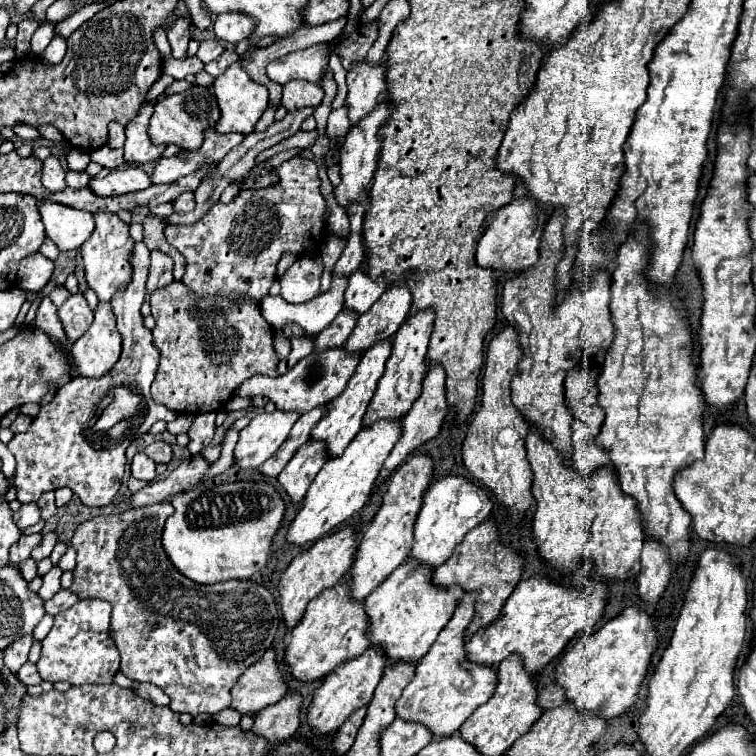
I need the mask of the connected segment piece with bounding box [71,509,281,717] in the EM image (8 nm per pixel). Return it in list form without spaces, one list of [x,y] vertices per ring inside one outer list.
[[[135,509],[127,511],[127,513],[117,513],[117,515],[103,515],[103,517],[95,517],[91,521],[85,521],[83,525],[79,525],[75,529],[75,535],[71,539],[71,545],[75,547],[77,551],[77,567],[73,571],[73,585],[71,585],[71,591],[79,597],[79,599],[105,599],[113,605],[113,619],[111,619],[111,625],[113,625],[113,639],[115,639],[115,645],[121,653],[121,673],[133,681],[139,681],[139,683],[153,683],[157,685],[159,689],[163,689],[169,697],[171,697],[171,707],[173,711],[177,713],[189,713],[191,717],[197,717],[197,715],[215,715],[223,709],[229,707],[229,691],[231,687],[235,685],[237,677],[249,667],[253,665],[255,661],[259,661],[263,657],[263,653],[271,647],[273,643],[273,637],[275,637],[275,631],[281,623],[281,615],[279,615],[279,609],[275,605],[275,599],[273,595],[263,587],[263,585],[257,585],[253,581],[237,581],[237,579],[229,579],[225,581],[225,597],[223,597],[223,589],[217,591],[215,587],[209,587],[209,585],[199,585],[195,581],[189,581],[185,575],[177,573],[177,569],[173,569],[173,565],[169,565],[169,559],[165,557],[165,551],[161,549],[161,533],[159,529],[137,529],[135,527]]]

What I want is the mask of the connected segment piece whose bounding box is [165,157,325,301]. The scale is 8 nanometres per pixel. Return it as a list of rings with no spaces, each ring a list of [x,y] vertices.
[[[293,157],[289,161],[285,161],[283,165],[277,167],[277,175],[281,177],[281,181],[277,185],[273,185],[273,189],[247,189],[247,191],[241,191],[231,203],[215,203],[209,213],[205,217],[201,217],[195,225],[165,225],[165,237],[167,237],[167,243],[171,247],[175,247],[185,259],[187,259],[187,267],[185,267],[185,275],[183,275],[183,283],[195,291],[197,295],[213,295],[213,293],[241,293],[249,299],[255,299],[255,301],[261,301],[261,297],[265,297],[269,293],[269,287],[271,283],[277,279],[277,263],[281,259],[283,253],[295,253],[295,255],[303,255],[303,253],[317,253],[325,241],[325,221],[323,221],[323,211],[325,211],[325,199],[319,191],[321,187],[321,179],[317,175],[317,165],[315,161],[311,159],[303,159],[303,157]]]

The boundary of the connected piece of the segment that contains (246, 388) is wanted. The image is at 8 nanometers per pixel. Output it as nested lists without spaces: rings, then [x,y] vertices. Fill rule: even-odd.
[[[341,347],[329,349],[325,353],[311,353],[281,377],[275,377],[275,379],[273,377],[261,377],[261,375],[249,377],[249,381],[243,381],[237,387],[237,395],[239,397],[267,395],[269,401],[273,401],[279,411],[297,411],[299,415],[303,415],[303,413],[319,407],[319,405],[327,405],[331,399],[341,395],[347,381],[355,373],[359,357],[361,355],[345,353],[345,349],[341,349]]]

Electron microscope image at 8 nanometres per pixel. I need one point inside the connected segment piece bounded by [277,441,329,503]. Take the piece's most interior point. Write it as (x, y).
(301, 470)

